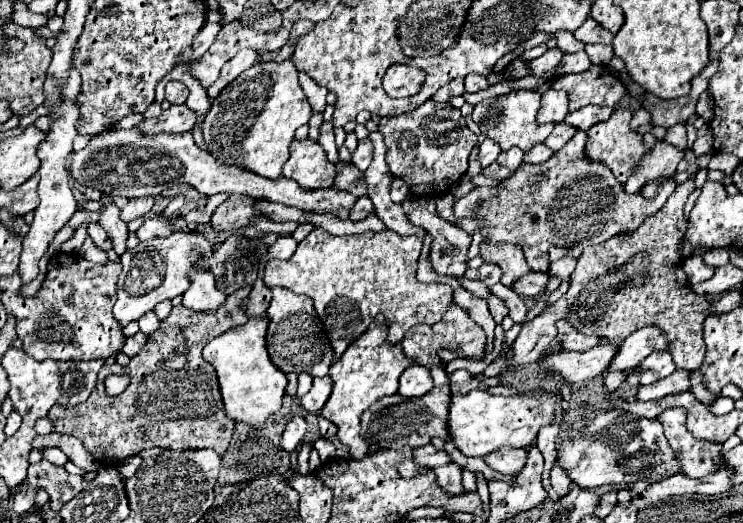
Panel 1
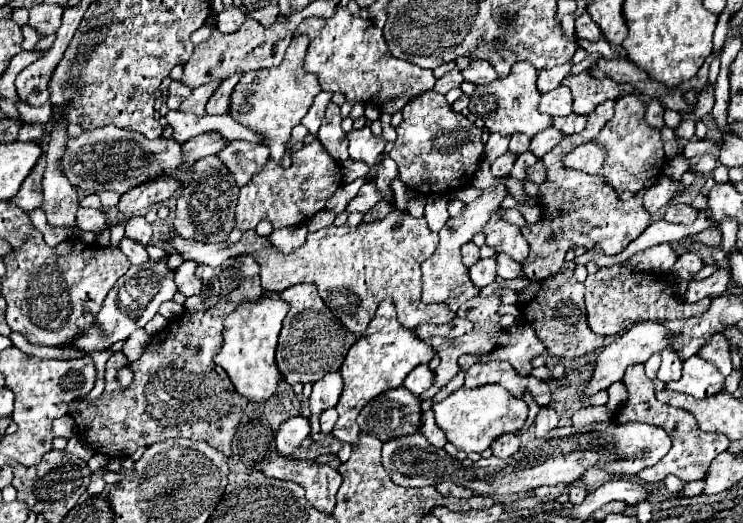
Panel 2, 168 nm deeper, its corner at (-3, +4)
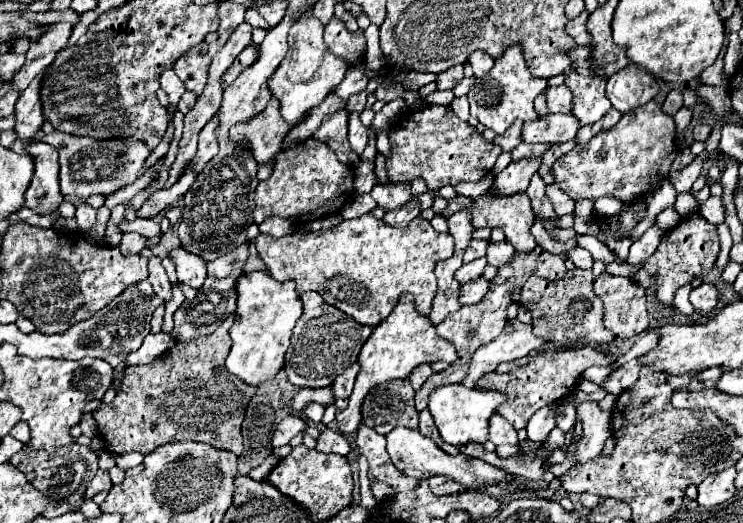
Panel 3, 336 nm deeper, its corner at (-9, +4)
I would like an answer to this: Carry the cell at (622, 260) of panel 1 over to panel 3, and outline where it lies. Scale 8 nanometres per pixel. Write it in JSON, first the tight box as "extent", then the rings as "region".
{"extent":[594,274,648,338],"region":[[[600,274],[594,280],[594,292],[604,304],[604,326],[614,336],[630,338],[648,328],[646,292],[632,284],[632,278]]]}

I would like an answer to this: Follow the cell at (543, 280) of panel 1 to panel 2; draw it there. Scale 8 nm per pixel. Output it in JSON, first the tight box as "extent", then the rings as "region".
{"extent":[496,254,522,278],"region":[[[498,254],[496,264],[498,264],[498,276],[502,276],[502,278],[522,276],[522,266],[516,260],[512,260],[510,256],[506,256],[506,254]]]}

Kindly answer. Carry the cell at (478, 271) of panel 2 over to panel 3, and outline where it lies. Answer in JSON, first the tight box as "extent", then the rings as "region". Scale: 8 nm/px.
{"extent":[456,258,488,284],"region":[[[480,258],[480,260],[474,260],[474,262],[464,264],[464,266],[456,272],[456,280],[458,280],[460,284],[468,284],[468,282],[478,280],[478,278],[484,274],[486,264],[488,264],[486,258]]]}

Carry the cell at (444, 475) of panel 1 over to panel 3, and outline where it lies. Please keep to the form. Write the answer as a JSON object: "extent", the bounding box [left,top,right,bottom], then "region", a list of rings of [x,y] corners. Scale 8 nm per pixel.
{"extent":[428,476,468,496],"region":[[[432,476],[432,478],[428,478],[428,482],[430,482],[430,490],[434,494],[438,494],[438,496],[442,496],[442,494],[456,494],[456,492],[466,492],[468,490],[468,488],[460,486],[458,482],[448,480],[446,476]]]}

